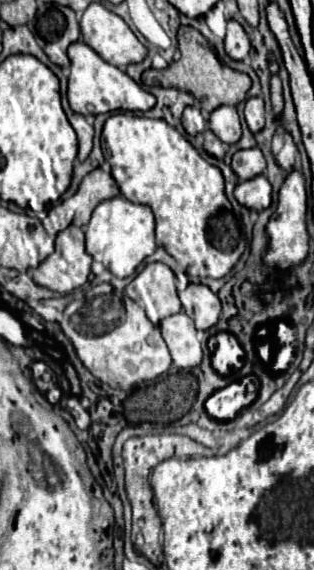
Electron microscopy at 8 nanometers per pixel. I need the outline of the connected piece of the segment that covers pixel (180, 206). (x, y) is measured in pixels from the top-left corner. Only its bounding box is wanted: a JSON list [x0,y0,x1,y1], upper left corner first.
[101,112,246,279]

